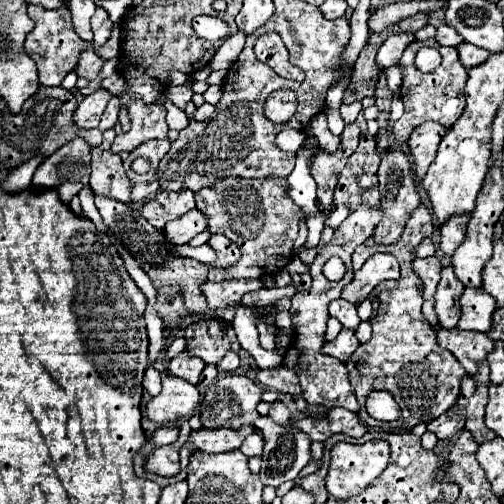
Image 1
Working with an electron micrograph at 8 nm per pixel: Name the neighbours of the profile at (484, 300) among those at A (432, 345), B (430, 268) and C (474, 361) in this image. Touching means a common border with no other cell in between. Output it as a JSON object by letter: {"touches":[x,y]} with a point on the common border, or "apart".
{"A":"apart","B":"apart","C":{"touches":[471,330]}}

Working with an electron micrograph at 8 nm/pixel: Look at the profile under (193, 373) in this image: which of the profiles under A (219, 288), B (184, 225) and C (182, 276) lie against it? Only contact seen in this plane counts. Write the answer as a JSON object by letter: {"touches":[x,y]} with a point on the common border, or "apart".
{"A":"apart","B":"apart","C":"apart"}

